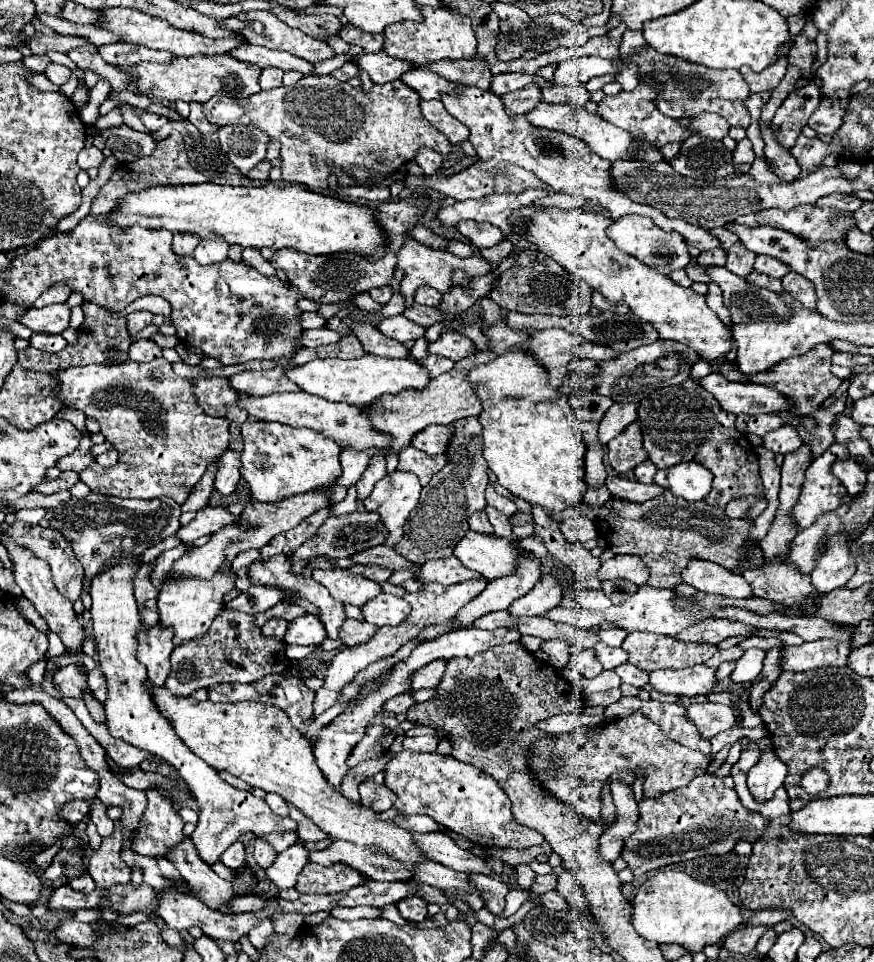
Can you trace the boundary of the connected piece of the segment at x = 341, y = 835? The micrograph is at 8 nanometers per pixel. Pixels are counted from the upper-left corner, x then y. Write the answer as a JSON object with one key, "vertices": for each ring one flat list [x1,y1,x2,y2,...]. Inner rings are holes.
{"vertices":[[150,686,150,690,156,704,160,702,160,710,168,714,168,720,172,720,172,726,184,744,188,744,196,756,214,766,218,772,226,770,250,786,280,794,296,808,302,808,304,814,310,816,314,824,332,838,350,840,360,846,378,844,384,848,384,852,402,860,410,870,414,870,416,862,426,858,410,842,412,838,408,836,408,830,398,828,394,822,378,822,376,812,364,806,356,808,342,794,332,790,314,760,310,742,292,726,282,708,260,702,198,702,192,696,172,696,172,692,166,688]]}

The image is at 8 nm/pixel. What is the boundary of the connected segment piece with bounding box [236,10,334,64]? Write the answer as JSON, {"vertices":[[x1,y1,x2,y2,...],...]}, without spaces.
{"vertices":[[254,10,254,12,242,12,236,18,242,20,244,24,260,22,264,26,264,34,256,34,250,26,246,26,242,30,248,44,266,46,266,48,272,48,272,50,284,50,284,52,290,52,290,54,294,54,298,58,314,62,314,64,334,56,334,50,326,42,310,38,304,32,286,26,272,12]]}

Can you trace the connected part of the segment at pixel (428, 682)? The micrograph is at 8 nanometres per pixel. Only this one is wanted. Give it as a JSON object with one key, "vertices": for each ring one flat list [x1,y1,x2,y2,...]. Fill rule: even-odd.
{"vertices":[[434,660,426,664,422,670,410,676,410,690,420,690,420,688,436,688,440,684,440,678,444,674,444,662,446,660]]}

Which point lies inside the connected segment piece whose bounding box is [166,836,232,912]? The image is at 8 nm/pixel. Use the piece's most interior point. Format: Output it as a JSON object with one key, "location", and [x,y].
{"location":[214,891]}

